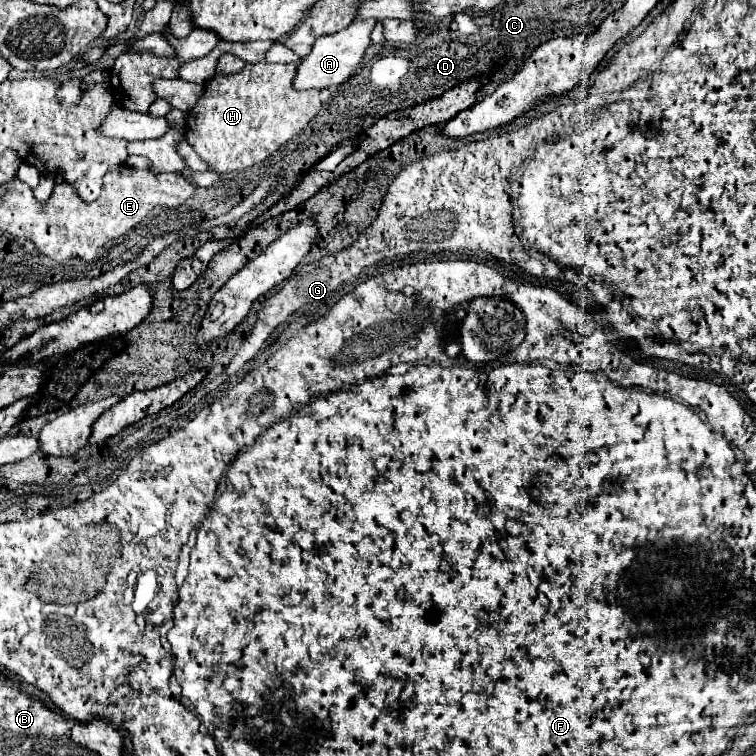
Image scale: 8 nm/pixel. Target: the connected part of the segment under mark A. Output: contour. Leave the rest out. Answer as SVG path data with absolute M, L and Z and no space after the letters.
M355 19L347 29L333 33L333 35L323 35L315 41L313 51L301 61L301 67L297 67L297 75L293 79L293 87L297 91L305 89L329 89L345 83L351 75L351 69L359 65L359 61L365 55L365 49L369 47L371 31L375 27L375 19Z

